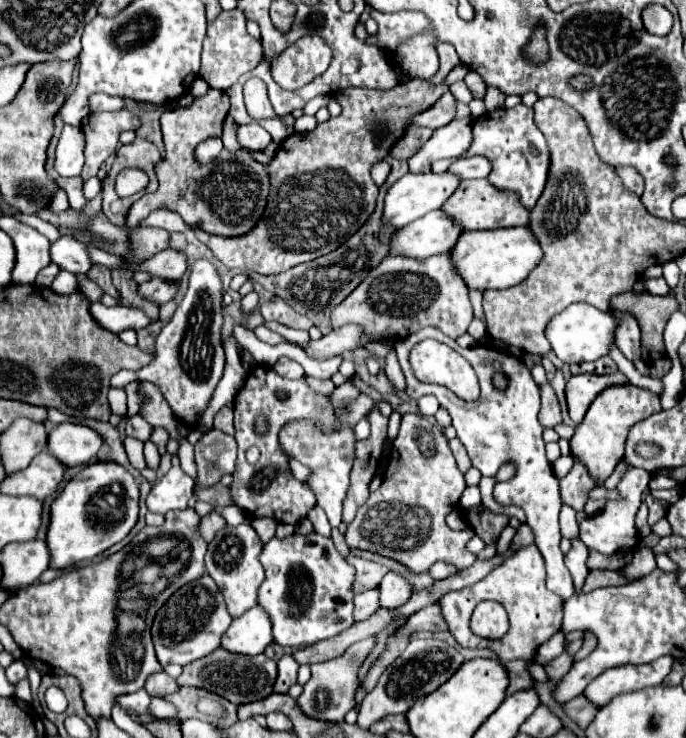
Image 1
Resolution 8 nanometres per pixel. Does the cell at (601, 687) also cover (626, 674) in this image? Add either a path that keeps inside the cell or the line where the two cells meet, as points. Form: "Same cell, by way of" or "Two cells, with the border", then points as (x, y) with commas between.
Same cell, by way of (613, 676)

